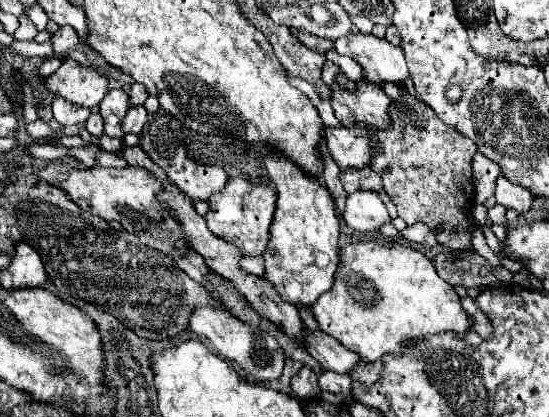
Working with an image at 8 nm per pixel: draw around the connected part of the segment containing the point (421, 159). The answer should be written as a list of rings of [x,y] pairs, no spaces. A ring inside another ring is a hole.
[[[406,90],[404,100],[406,104],[394,102],[390,108],[394,126],[374,130],[374,140],[380,142],[380,146],[374,150],[370,166],[382,176],[398,216],[408,226],[414,222],[424,222],[434,230],[438,224],[444,224],[444,230],[436,234],[438,242],[448,246],[452,252],[470,250],[472,218],[468,216],[468,210],[474,200],[470,162],[476,154],[476,146],[470,138],[458,134],[458,130],[446,126],[434,110],[430,110],[430,106]]]

